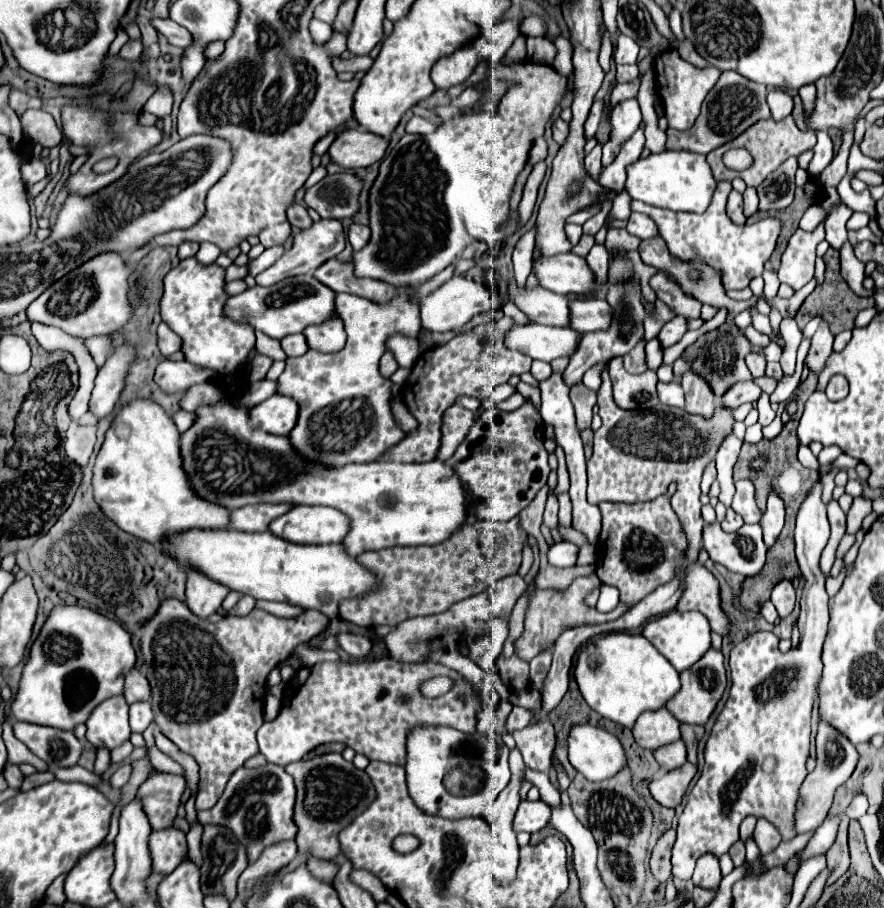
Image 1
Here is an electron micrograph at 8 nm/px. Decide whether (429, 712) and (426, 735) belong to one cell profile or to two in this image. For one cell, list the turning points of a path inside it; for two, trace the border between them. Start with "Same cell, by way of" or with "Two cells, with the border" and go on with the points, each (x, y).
Two cells, with the border (405, 765), (406, 738), (408, 732), (417, 725), (442, 725), (443, 727), (456, 728), (456, 730), (468, 734), (477, 731)

